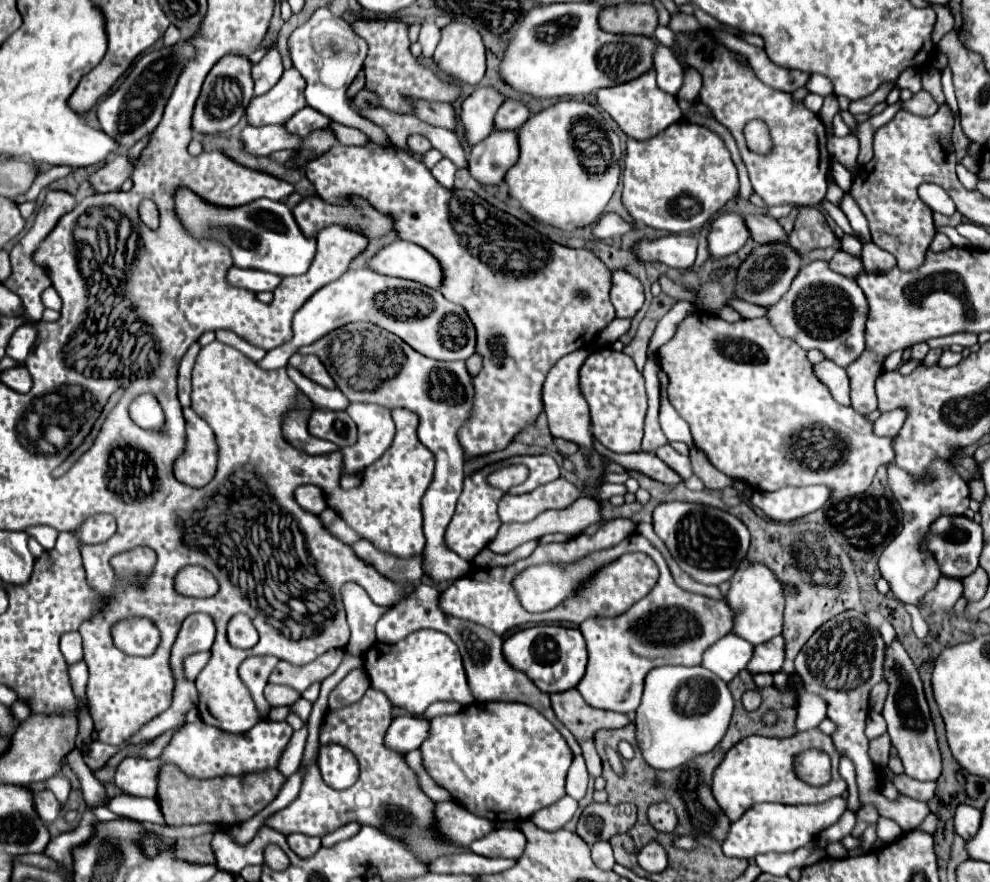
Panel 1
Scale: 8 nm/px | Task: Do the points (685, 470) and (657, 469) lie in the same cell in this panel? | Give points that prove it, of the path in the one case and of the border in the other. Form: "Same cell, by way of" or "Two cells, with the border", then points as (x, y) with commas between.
Two cells, with the border (655, 453), (667, 466), (670, 466), (681, 476), (683, 482)

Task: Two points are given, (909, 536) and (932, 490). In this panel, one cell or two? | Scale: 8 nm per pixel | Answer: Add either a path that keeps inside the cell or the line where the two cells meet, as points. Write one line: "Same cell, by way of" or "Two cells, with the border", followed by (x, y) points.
Same cell, by way of (914, 525), (921, 502)

